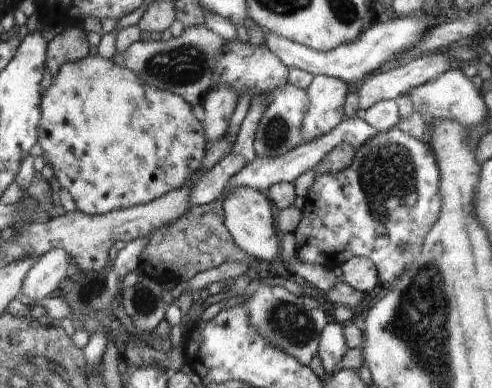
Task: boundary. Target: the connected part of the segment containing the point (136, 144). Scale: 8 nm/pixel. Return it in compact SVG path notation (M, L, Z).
M99 54L96 56L88 55L79 61L68 61L62 66L50 86L44 91L43 121L39 124L38 133L43 158L52 167L56 180L62 188L66 188L70 192L77 209L89 215L103 215L116 209L143 205L181 187L184 181L190 178L195 170L199 169L205 157L205 146L207 145L203 124L196 119L191 104L187 100L173 92L156 88L151 84L144 84L136 72L119 65L113 58L104 59Z

